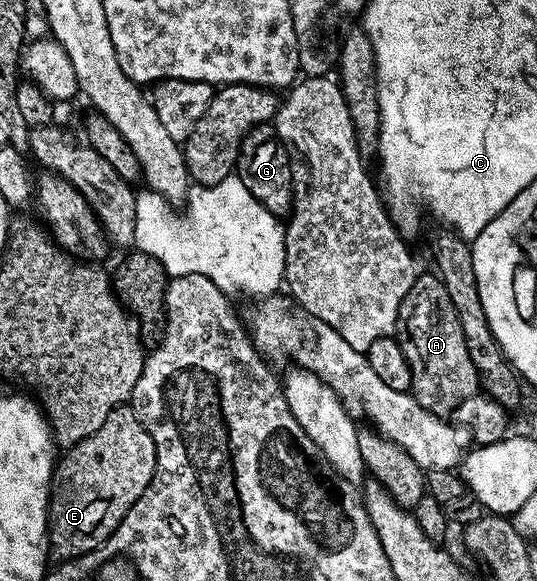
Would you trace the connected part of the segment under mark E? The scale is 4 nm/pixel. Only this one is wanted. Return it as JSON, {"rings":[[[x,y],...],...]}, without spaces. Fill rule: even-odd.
{"rings":[[[129,404],[117,406],[107,416],[107,420],[103,420],[103,428],[91,432],[91,436],[87,436],[87,440],[79,440],[79,444],[68,447],[62,454],[65,455],[62,458],[60,455],[53,472],[53,483],[49,486],[49,552],[54,559],[57,557],[58,563],[70,562],[72,558],[78,558],[84,554],[90,554],[92,550],[98,550],[113,535],[115,528],[119,528],[123,516],[127,516],[127,512],[133,507],[135,500],[139,500],[139,496],[143,496],[147,484],[151,484],[151,476],[155,472],[155,460],[157,459],[155,440],[151,440],[147,428],[143,428],[139,416]]]}

